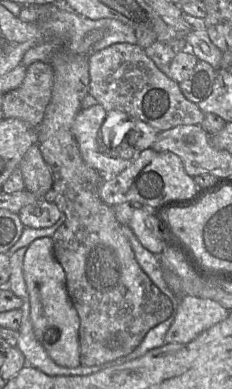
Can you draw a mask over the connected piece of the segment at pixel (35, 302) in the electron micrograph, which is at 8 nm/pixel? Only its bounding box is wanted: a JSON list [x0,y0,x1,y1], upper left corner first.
[23,237,80,367]

